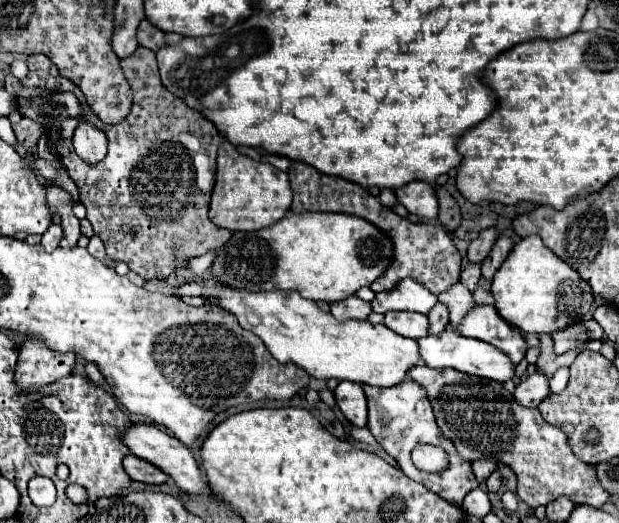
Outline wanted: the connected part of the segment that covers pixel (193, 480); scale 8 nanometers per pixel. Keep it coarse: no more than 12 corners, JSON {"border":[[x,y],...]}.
{"border":[[153,425],[123,435],[133,455],[157,465],[191,495],[213,495],[191,449]]}

